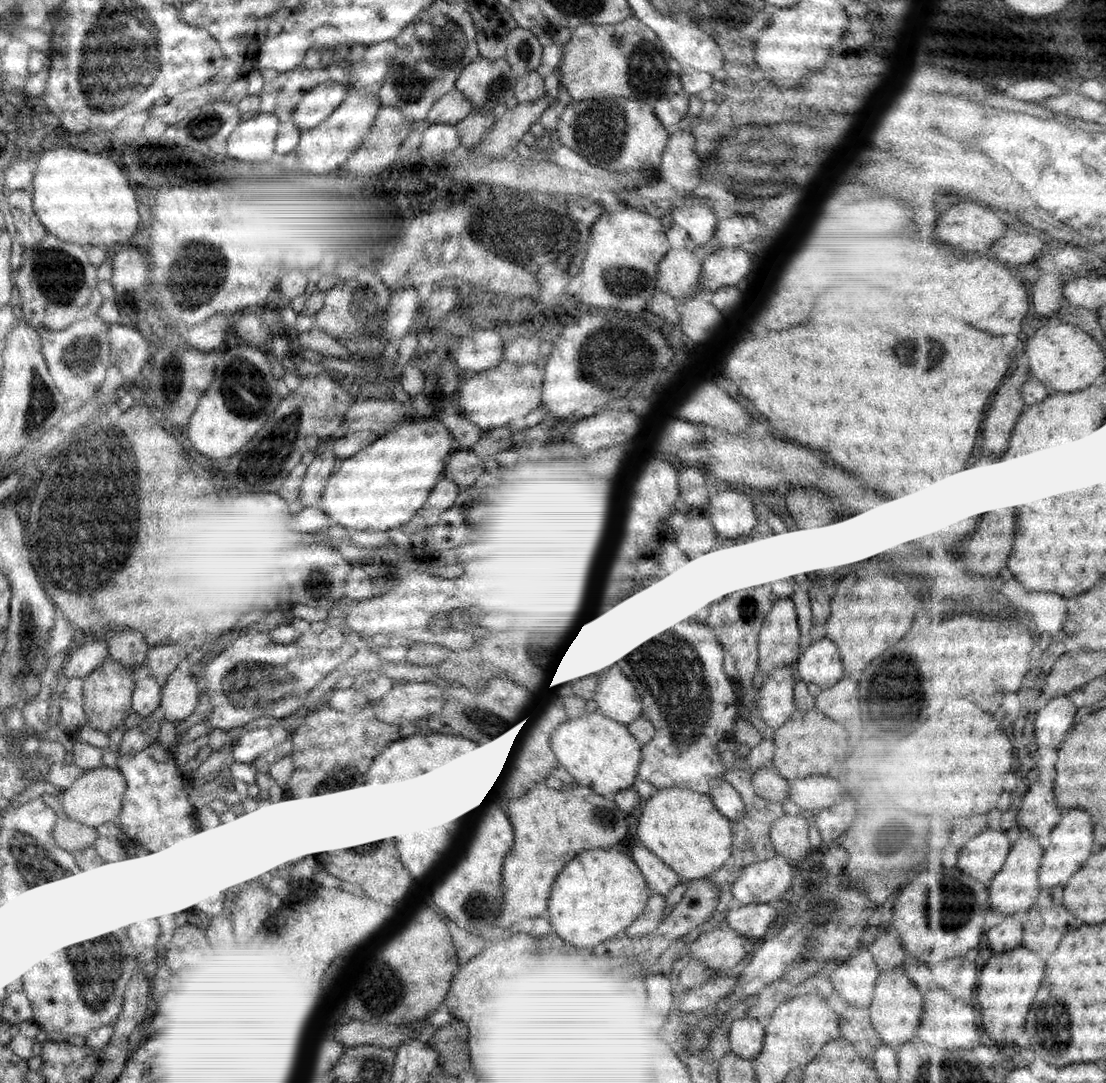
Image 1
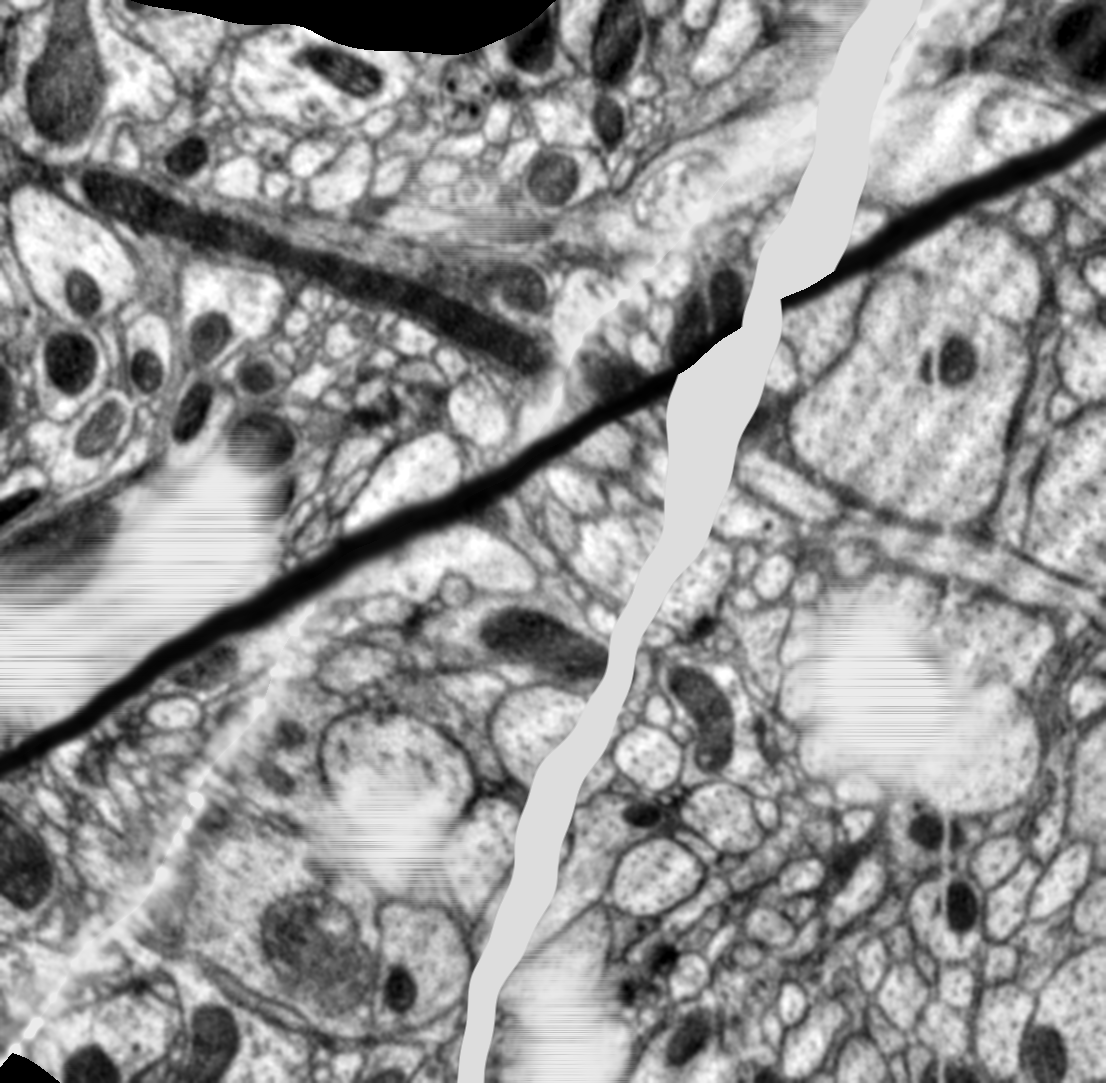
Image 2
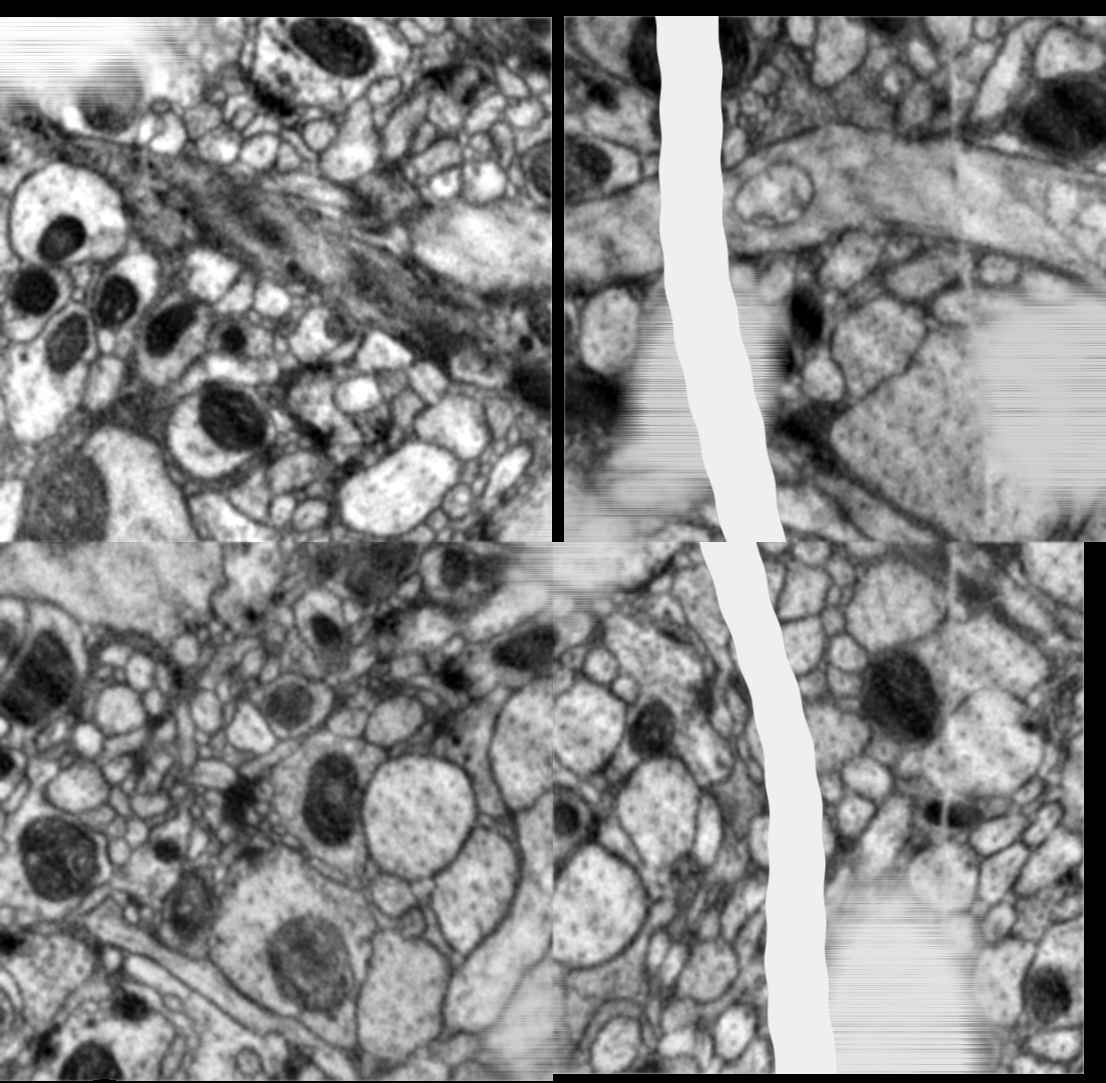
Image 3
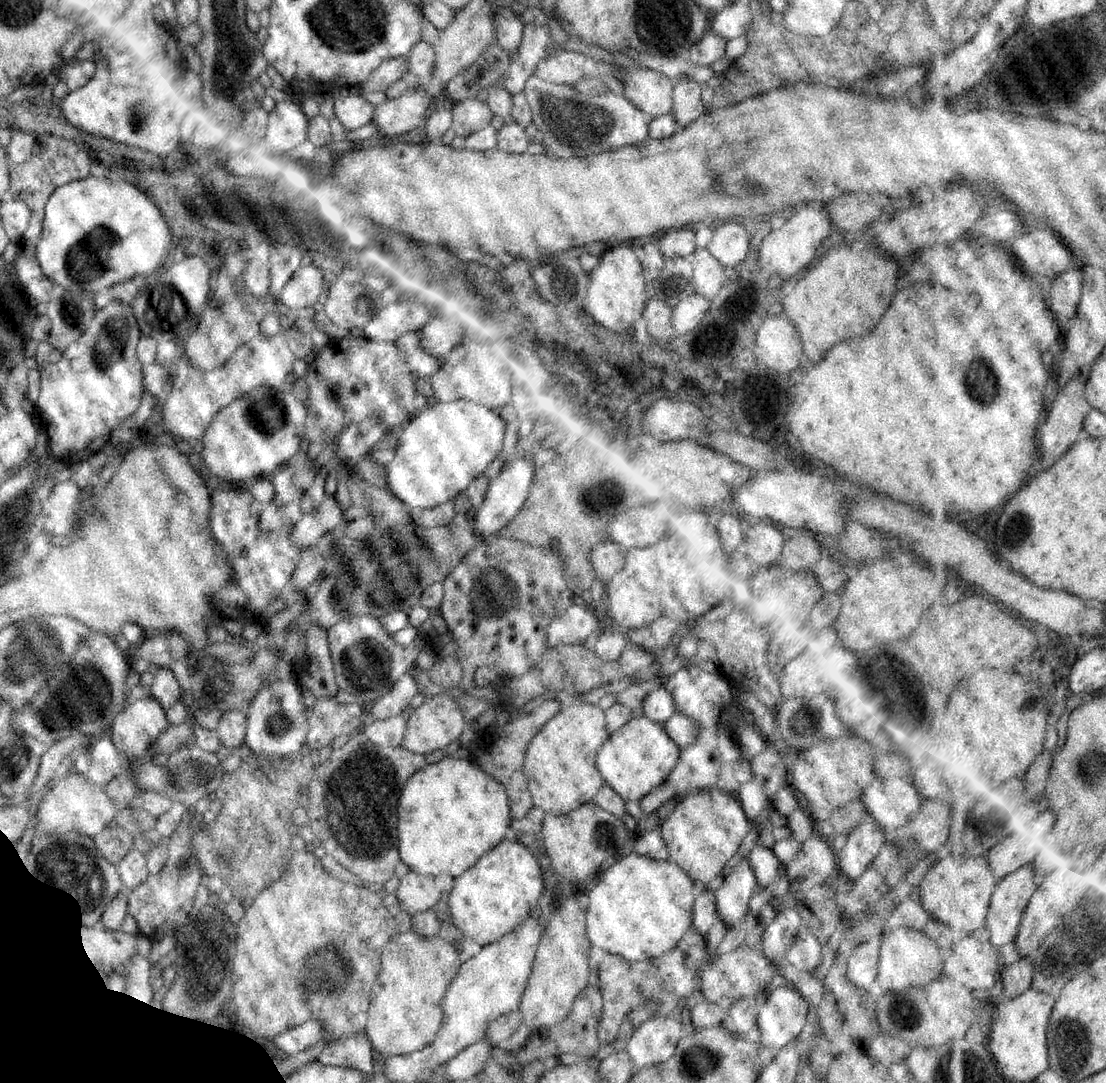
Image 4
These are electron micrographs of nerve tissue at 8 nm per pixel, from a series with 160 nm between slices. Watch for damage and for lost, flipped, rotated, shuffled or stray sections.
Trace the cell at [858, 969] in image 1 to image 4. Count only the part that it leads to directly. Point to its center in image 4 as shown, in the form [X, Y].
[862, 965]

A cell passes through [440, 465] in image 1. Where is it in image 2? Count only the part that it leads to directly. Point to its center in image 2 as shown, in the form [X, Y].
[411, 484]

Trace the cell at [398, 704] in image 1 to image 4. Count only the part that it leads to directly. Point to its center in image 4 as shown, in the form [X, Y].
[434, 724]

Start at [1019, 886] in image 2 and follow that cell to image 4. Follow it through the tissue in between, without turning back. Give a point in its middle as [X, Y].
[1014, 893]

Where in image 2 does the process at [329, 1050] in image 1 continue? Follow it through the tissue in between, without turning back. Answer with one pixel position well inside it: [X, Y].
[344, 1067]

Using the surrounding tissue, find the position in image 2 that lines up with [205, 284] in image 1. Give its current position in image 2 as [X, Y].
[206, 347]

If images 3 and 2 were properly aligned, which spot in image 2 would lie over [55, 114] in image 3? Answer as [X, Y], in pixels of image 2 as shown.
[12, 121]

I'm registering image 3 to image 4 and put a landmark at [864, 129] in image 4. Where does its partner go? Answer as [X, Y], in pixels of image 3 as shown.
[892, 175]

